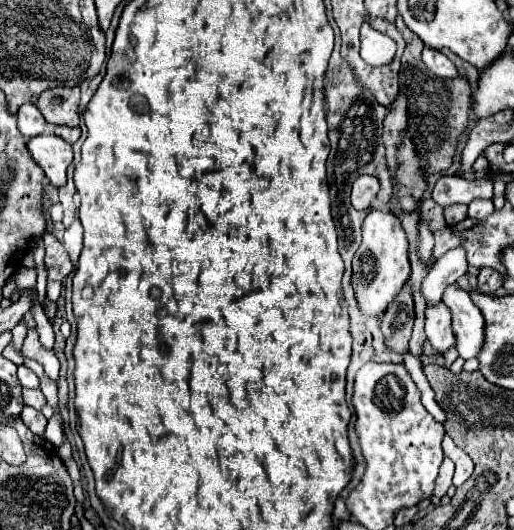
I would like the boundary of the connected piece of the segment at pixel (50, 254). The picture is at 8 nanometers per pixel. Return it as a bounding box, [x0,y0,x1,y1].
[44,233,72,301]

